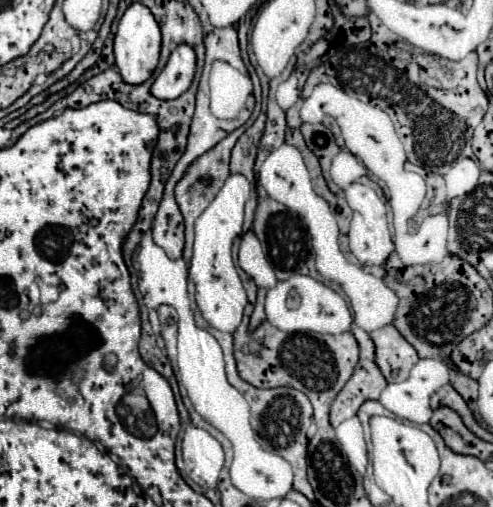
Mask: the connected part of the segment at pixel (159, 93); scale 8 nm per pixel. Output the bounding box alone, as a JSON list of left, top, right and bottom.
[151,44,195,100]

